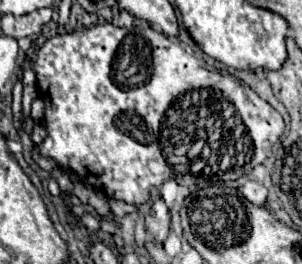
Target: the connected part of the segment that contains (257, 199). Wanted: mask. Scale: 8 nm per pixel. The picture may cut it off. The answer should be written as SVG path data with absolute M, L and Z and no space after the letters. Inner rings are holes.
M248 180L242 188L240 188L240 194L250 200L252 204L264 204L266 202L266 196L268 196L268 190L256 182L256 180Z

